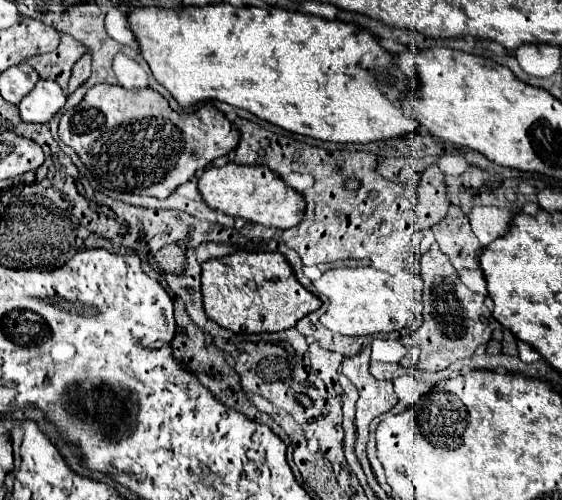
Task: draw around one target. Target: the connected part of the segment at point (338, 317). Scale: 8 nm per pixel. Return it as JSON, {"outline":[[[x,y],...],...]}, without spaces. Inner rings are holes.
{"outline":[[[357,267],[357,269],[329,269],[317,279],[315,289],[325,293],[329,299],[329,309],[321,315],[321,323],[339,335],[375,335],[387,331],[401,331],[409,319],[413,317],[415,303],[415,283],[413,277],[409,281],[395,281],[393,275],[375,271],[373,267]]]}

